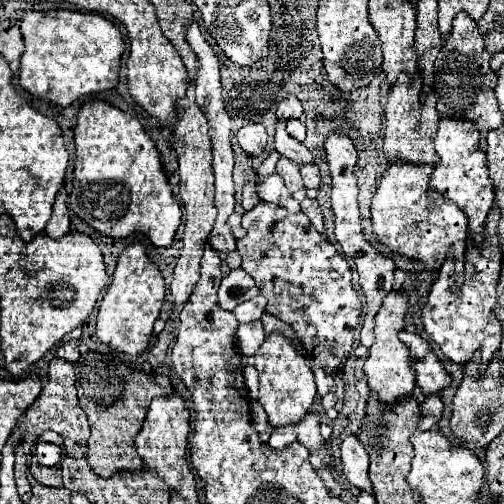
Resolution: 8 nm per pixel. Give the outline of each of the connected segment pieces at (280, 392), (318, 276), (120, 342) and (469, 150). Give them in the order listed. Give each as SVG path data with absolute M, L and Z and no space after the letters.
M272 332L266 336L262 346L258 348L254 356L254 366L260 374L260 404L264 406L268 414L268 422L272 428L294 424L304 418L304 414L312 408L314 396L316 396L316 382L314 374L310 370L308 358L304 358L302 352L298 352L290 338L286 338L282 332Z
M258 202L250 212L244 212L242 228L246 230L246 236L238 240L242 268L256 280L256 284L260 284L260 292L268 300L266 310L292 326L312 364L324 368L324 372L330 376L342 370L346 358L350 356L354 344L354 328L358 326L362 314L362 302L352 288L352 272L346 258L340 256L336 248L320 236L304 212L294 214L276 204Z
M138 242L130 244L118 256L112 284L108 286L104 300L98 308L98 326L96 326L98 338L110 348L136 358L140 352L146 350L152 338L152 326L158 320L158 314L164 304L164 296L166 296L166 286L158 266L146 256L142 244Z
M440 120L438 134L434 138L436 152L440 162L436 164L430 176L432 192L442 194L450 202L458 204L460 210L468 216L468 232L474 244L484 240L484 224L494 202L494 188L488 176L488 158L486 152L480 150L480 132L476 124L468 124L466 120Z

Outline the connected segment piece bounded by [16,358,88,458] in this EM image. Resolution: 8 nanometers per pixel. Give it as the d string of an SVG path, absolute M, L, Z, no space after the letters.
M54 358L50 362L48 382L42 388L40 396L34 400L34 404L20 416L18 428L24 428L24 442L30 438L38 438L44 430L58 432L66 444L66 456L70 458L84 458L86 456L86 440L88 440L88 420L84 410L78 406L76 396L76 376L74 366L62 358Z

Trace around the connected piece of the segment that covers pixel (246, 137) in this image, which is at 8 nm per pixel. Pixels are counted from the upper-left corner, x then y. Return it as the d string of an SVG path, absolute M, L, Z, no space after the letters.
M248 124L244 128L238 130L236 134L240 148L248 154L248 156L260 156L264 152L266 146L266 130L262 124Z

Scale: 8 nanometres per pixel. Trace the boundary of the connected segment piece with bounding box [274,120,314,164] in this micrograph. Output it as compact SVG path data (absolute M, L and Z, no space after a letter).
M278 122L276 126L276 136L274 136L274 144L276 150L286 156L288 160L296 162L296 164L314 164L314 154L298 140L294 140L288 132L286 132L286 122Z

